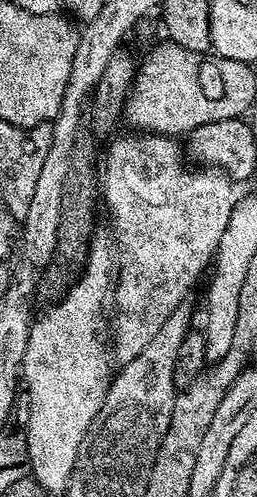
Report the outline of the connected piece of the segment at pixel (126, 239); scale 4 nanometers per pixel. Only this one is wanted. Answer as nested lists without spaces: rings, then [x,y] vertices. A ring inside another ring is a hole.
[[[129,131],[126,137],[114,136],[108,142],[109,150],[103,153],[103,203],[109,207],[109,213],[113,216],[113,229],[117,232],[117,245],[115,244],[115,288],[111,294],[112,304],[117,304],[117,318],[111,321],[111,339],[117,343],[115,345],[115,357],[118,362],[124,363],[139,355],[147,343],[151,343],[151,338],[159,332],[159,327],[167,323],[167,315],[175,311],[186,300],[185,296],[189,293],[189,288],[201,277],[201,272],[210,268],[211,262],[217,255],[219,239],[223,239],[223,231],[227,231],[227,219],[231,219],[233,202],[235,200],[234,182],[222,173],[221,170],[212,167],[194,167],[187,160],[186,154],[177,146],[178,142],[174,138],[168,137],[163,133],[142,133],[140,131]]]

